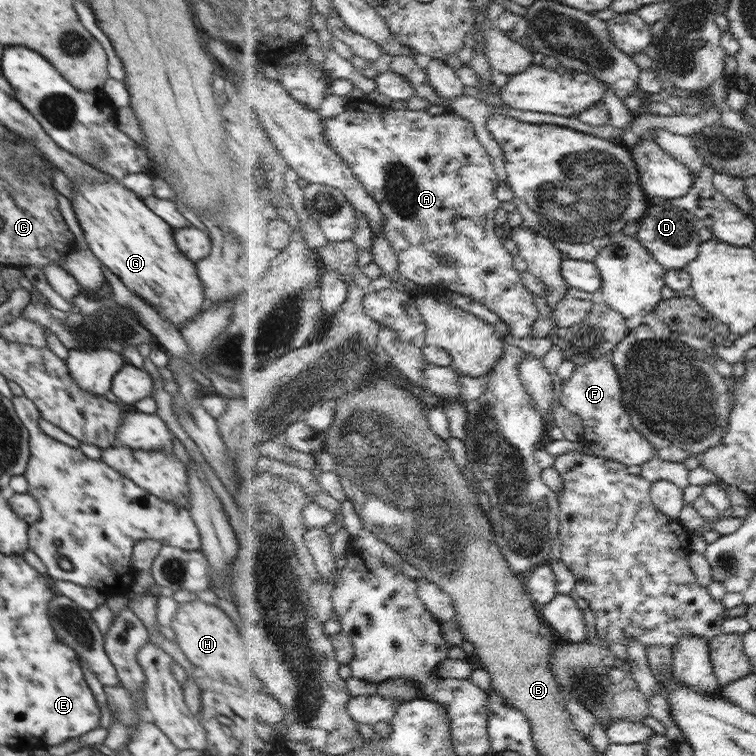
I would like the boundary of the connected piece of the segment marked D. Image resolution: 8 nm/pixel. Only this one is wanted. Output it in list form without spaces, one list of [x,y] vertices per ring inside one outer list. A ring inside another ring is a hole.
[[[652,200],[651,208],[641,222],[637,234],[639,240],[642,240],[668,271],[687,268],[688,263],[692,263],[699,256],[700,236],[698,230],[694,230],[696,218],[688,209],[675,203],[661,206],[659,202]]]

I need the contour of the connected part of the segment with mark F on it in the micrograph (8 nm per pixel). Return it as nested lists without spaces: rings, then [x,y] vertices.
[[[611,354],[576,366],[573,375],[564,381],[560,390],[562,403],[568,410],[579,414],[586,423],[582,441],[587,447],[586,453],[619,461],[628,467],[641,467],[655,456],[659,456],[656,446],[633,424],[633,416],[625,406],[623,378]]]

